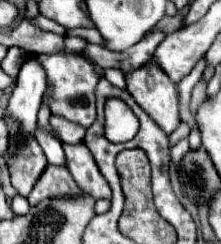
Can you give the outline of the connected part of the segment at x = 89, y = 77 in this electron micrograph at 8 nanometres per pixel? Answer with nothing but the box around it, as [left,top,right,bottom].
[39,37,99,127]

